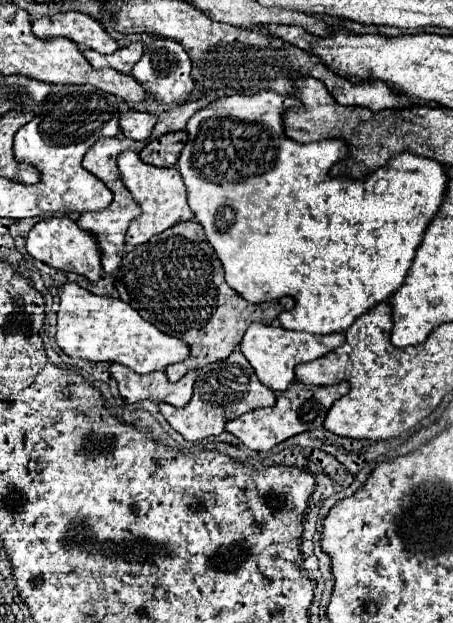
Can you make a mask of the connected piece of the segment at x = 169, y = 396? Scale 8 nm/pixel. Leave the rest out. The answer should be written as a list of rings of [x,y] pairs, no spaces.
[[[113,362],[109,366],[111,376],[119,382],[121,396],[129,402],[141,402],[141,400],[153,400],[153,402],[169,402],[177,408],[185,406],[193,396],[193,384],[197,378],[197,372],[187,372],[179,382],[169,382],[163,372],[151,372],[145,376],[139,376],[131,372],[127,366]]]

